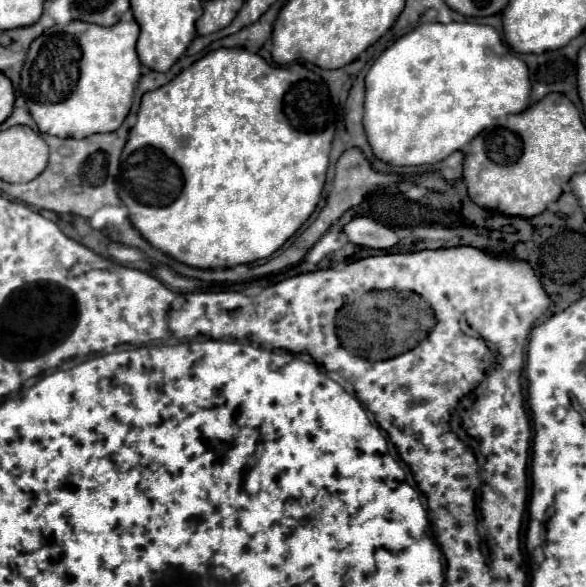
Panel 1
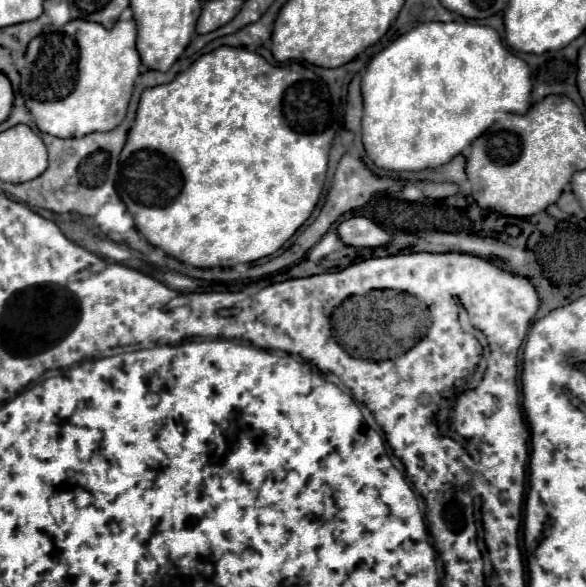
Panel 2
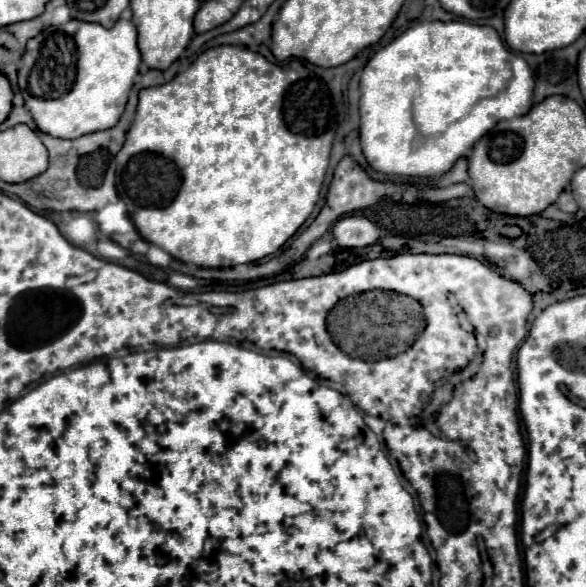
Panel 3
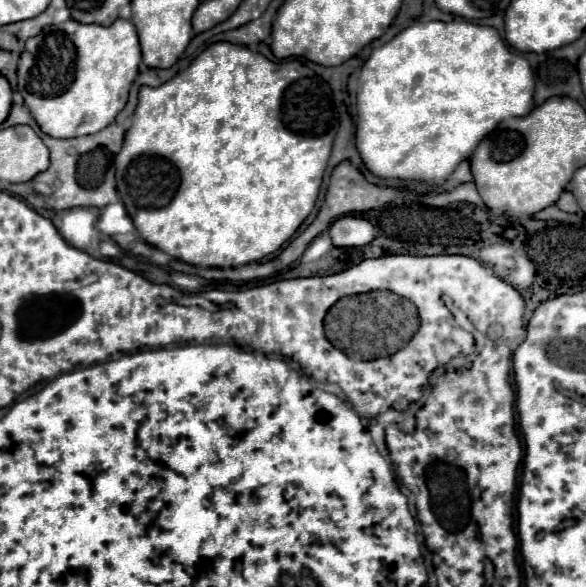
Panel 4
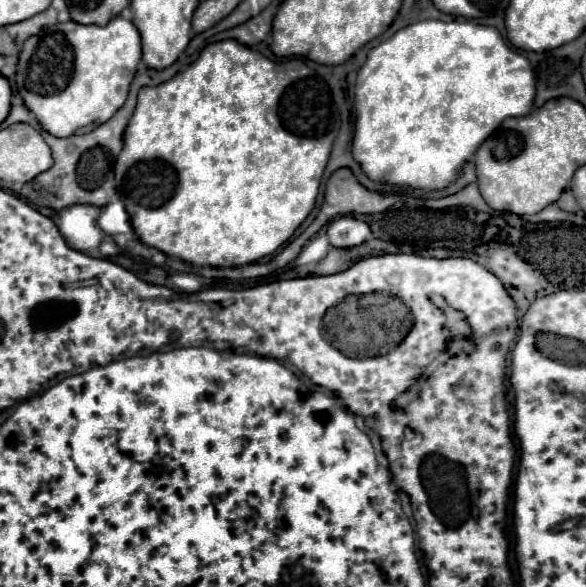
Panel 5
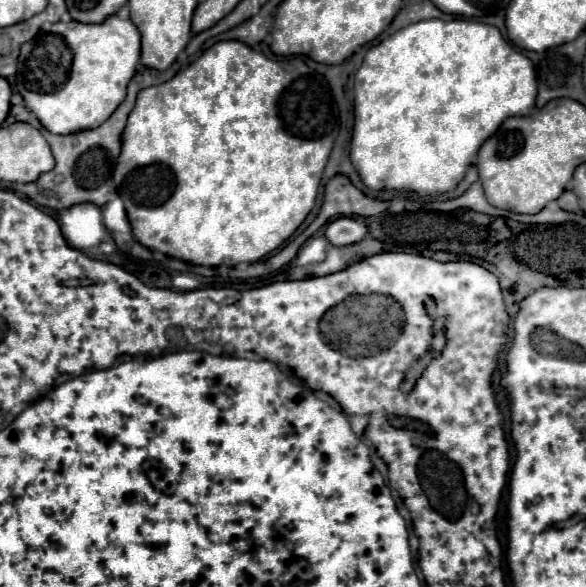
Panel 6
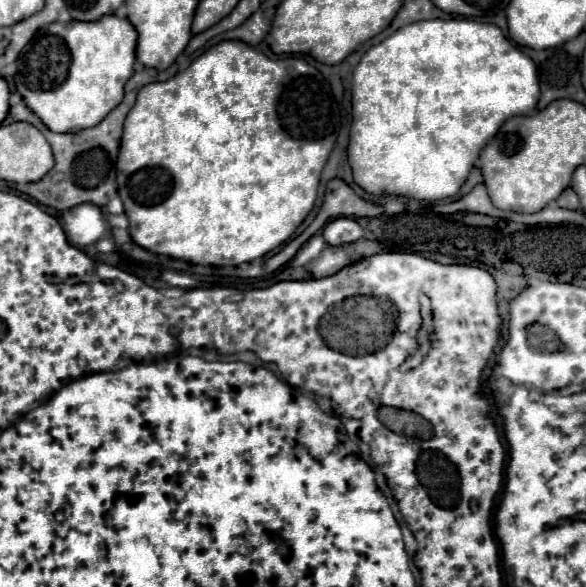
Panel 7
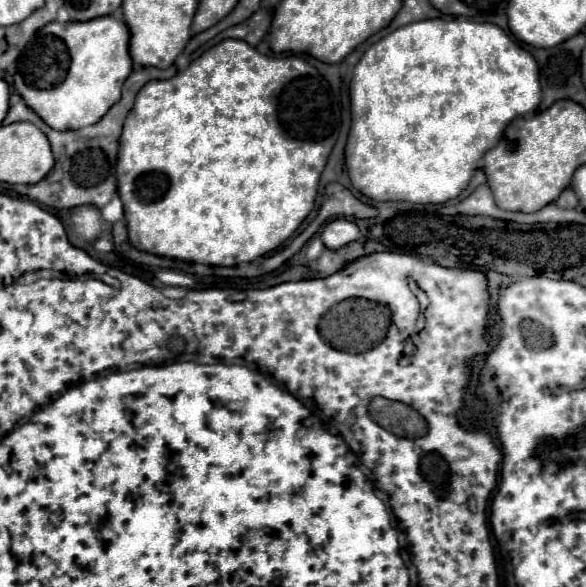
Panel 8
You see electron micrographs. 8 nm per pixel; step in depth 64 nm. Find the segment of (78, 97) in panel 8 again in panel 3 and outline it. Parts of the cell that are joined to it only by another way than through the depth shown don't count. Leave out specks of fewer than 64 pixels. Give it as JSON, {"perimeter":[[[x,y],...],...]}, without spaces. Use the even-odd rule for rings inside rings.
{"perimeter":[[[119,19],[112,28],[70,20],[28,40],[18,86],[40,132],[56,138],[80,138],[108,130],[120,120],[138,66],[137,30],[131,20]]]}

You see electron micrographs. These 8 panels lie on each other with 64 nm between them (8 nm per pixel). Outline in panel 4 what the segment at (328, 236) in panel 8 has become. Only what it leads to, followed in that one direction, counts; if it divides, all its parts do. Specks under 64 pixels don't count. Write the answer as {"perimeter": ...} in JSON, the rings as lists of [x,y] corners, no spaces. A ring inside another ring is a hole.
{"perimeter":[[[342,216],[336,222],[332,222],[330,226],[330,238],[334,246],[342,246],[342,248],[350,248],[350,246],[364,246],[368,242],[374,240],[376,232],[374,226],[364,220],[364,218],[356,218],[356,216]]]}

